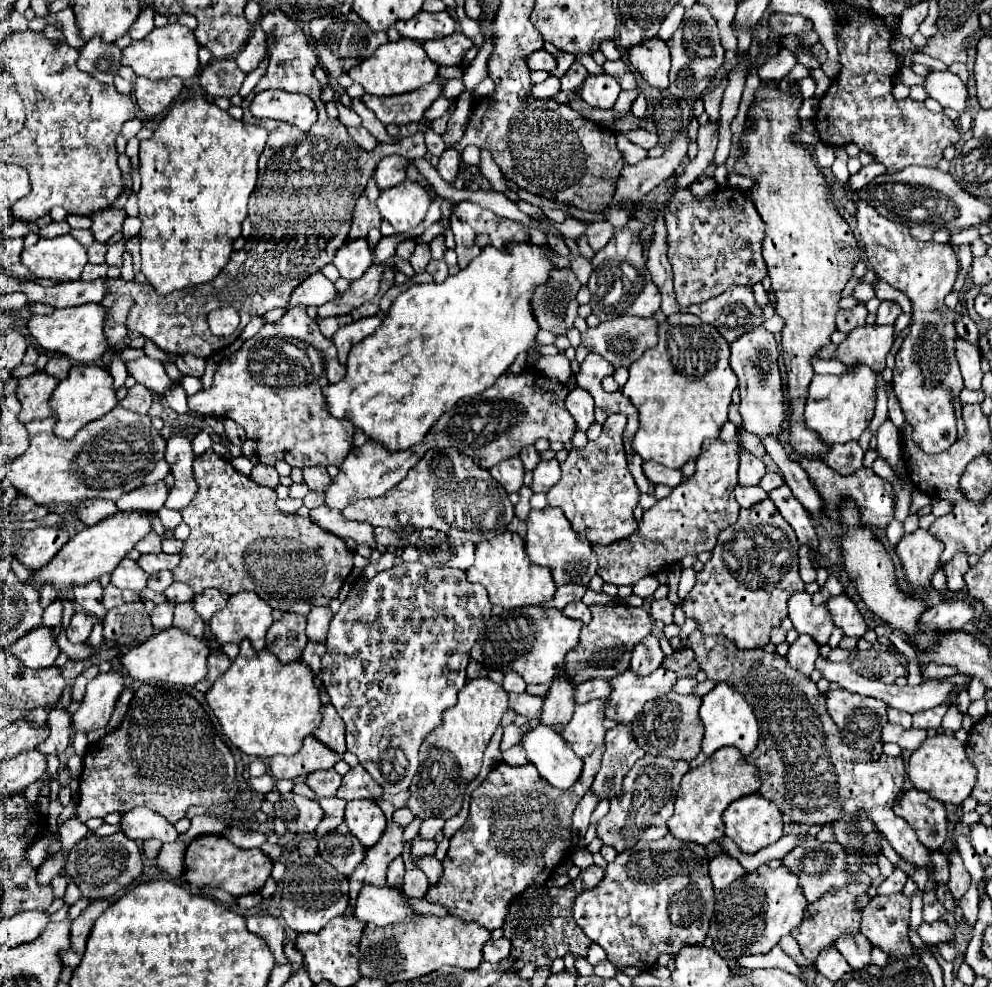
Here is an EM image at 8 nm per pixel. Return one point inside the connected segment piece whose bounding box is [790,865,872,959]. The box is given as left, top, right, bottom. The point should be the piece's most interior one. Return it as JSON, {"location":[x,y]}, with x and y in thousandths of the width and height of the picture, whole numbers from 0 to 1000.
{"location":[842,927]}

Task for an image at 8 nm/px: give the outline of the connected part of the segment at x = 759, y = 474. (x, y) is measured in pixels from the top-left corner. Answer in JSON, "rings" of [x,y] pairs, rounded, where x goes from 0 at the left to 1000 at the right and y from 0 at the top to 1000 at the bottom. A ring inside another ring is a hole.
{"rings":[[[754,457],[746,459],[746,475],[744,475],[744,489],[748,493],[764,491],[764,487],[770,483],[770,469],[768,465],[762,465]]]}

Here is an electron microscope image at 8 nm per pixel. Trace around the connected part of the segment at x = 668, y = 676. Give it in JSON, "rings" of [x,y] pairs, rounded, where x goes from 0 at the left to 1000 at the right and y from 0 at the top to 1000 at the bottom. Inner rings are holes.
{"rings":[[[667,676],[651,686],[641,684],[637,678],[621,684],[615,690],[619,698],[615,702],[615,716],[611,718],[611,726],[619,728],[621,733],[635,735],[647,722],[651,710],[675,702],[681,690],[681,682]]]}

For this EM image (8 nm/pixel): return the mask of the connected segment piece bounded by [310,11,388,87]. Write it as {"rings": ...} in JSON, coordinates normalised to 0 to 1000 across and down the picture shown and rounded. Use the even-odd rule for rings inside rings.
{"rings":[[[353,11],[349,15],[341,15],[341,17],[327,15],[327,17],[315,19],[313,21],[313,35],[319,40],[319,50],[321,50],[321,58],[323,58],[325,66],[329,68],[333,78],[345,88],[355,86],[355,80],[351,78],[351,72],[355,68],[359,68],[361,64],[365,64],[367,60],[377,56],[377,52],[383,46],[391,44],[389,31],[375,31],[367,19],[359,17],[357,11]]]}

